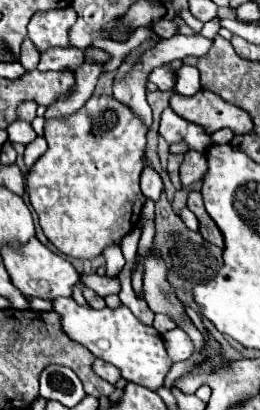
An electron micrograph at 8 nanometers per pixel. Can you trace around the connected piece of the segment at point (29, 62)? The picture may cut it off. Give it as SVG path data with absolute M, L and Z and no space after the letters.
M24 39L24 43L22 43L20 63L24 65L26 71L32 71L32 69L36 69L38 61L40 61L40 53L36 53L36 47L30 43L30 39Z

